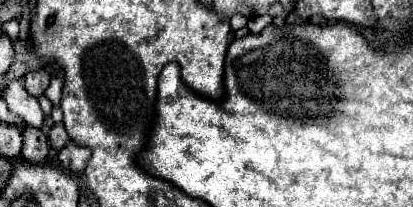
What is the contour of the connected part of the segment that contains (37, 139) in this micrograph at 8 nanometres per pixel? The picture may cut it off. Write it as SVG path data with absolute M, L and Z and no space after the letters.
M25 128L23 130L23 160L33 164L43 164L49 154L49 142L37 128Z

